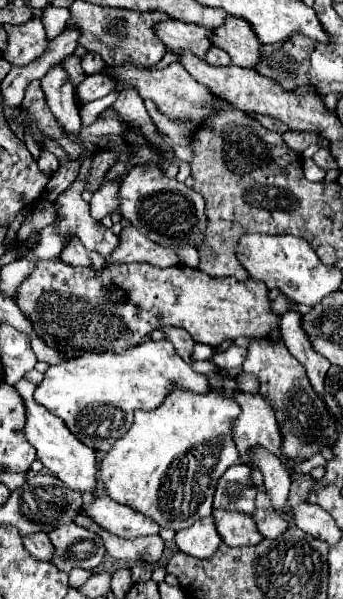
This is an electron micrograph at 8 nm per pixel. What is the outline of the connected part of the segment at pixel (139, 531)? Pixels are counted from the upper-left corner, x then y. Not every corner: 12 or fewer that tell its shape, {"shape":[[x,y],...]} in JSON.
{"shape":[[106,493],[82,507],[102,529],[122,539],[156,535],[152,519]]}

